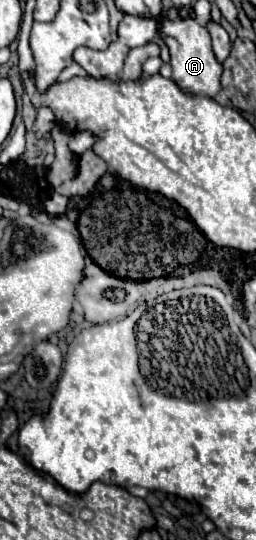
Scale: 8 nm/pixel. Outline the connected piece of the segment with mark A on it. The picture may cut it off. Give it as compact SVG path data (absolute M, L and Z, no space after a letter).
M160 18L162 24L162 38L170 48L172 56L172 80L178 84L178 88L186 94L196 94L196 96L208 96L216 98L216 94L222 90L220 86L220 76L222 76L222 64L216 60L210 44L210 34L204 26L200 26L196 20L186 18L186 20L164 20Z

